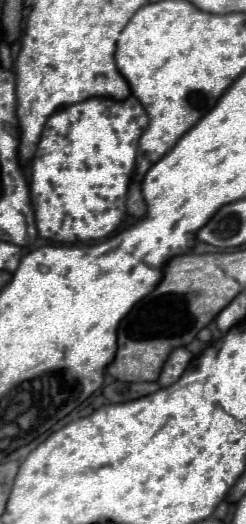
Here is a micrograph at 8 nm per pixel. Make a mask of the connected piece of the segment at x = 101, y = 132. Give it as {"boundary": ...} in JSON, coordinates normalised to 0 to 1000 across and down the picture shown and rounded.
{"boundary":[[[366,187],[195,225],[122,317],[122,374],[171,454],[309,466],[439,454],[492,433],[553,282],[593,240],[602,221],[545,187],[512,195]]]}

